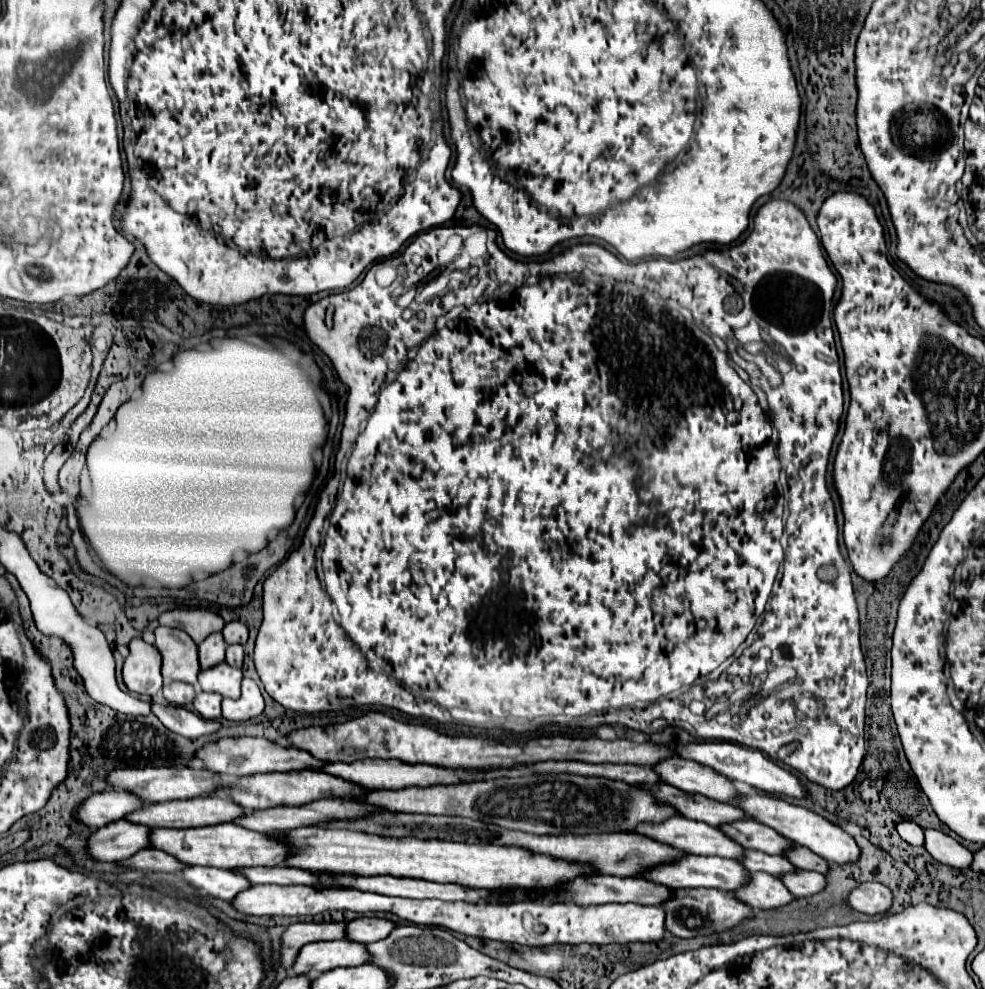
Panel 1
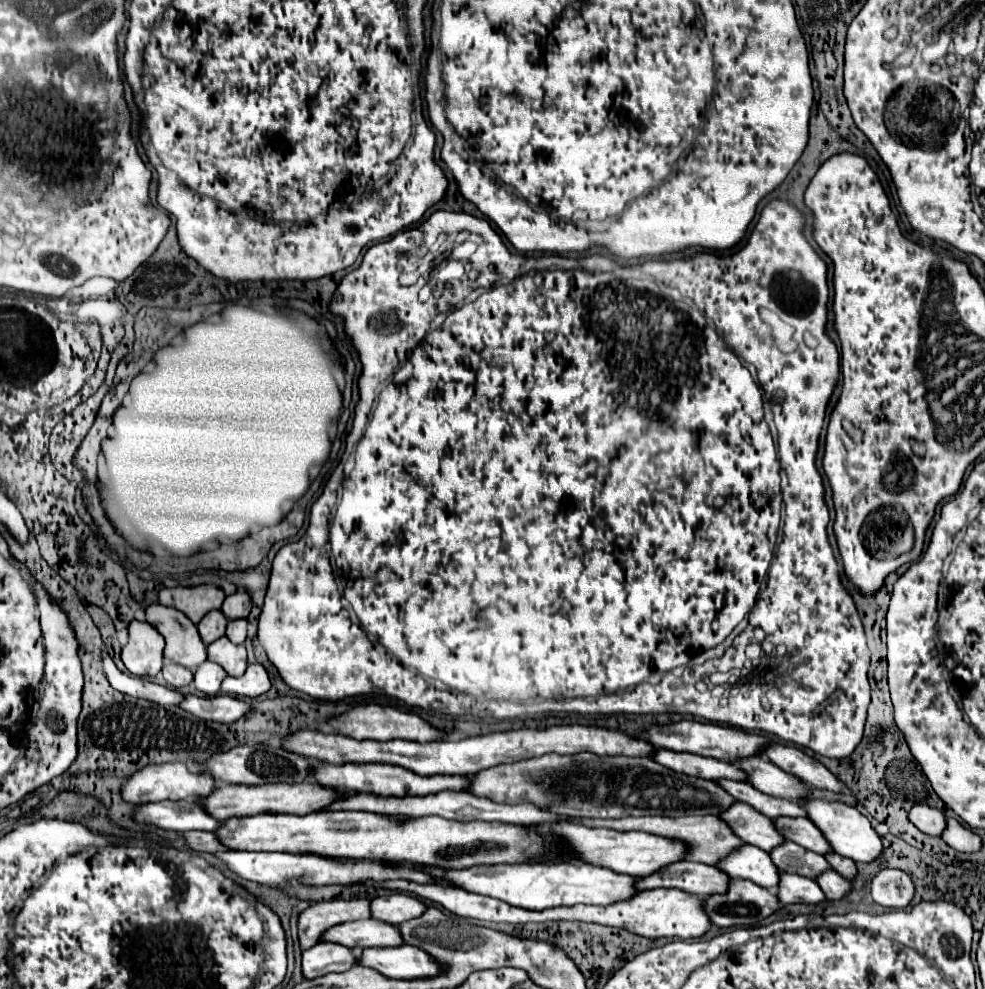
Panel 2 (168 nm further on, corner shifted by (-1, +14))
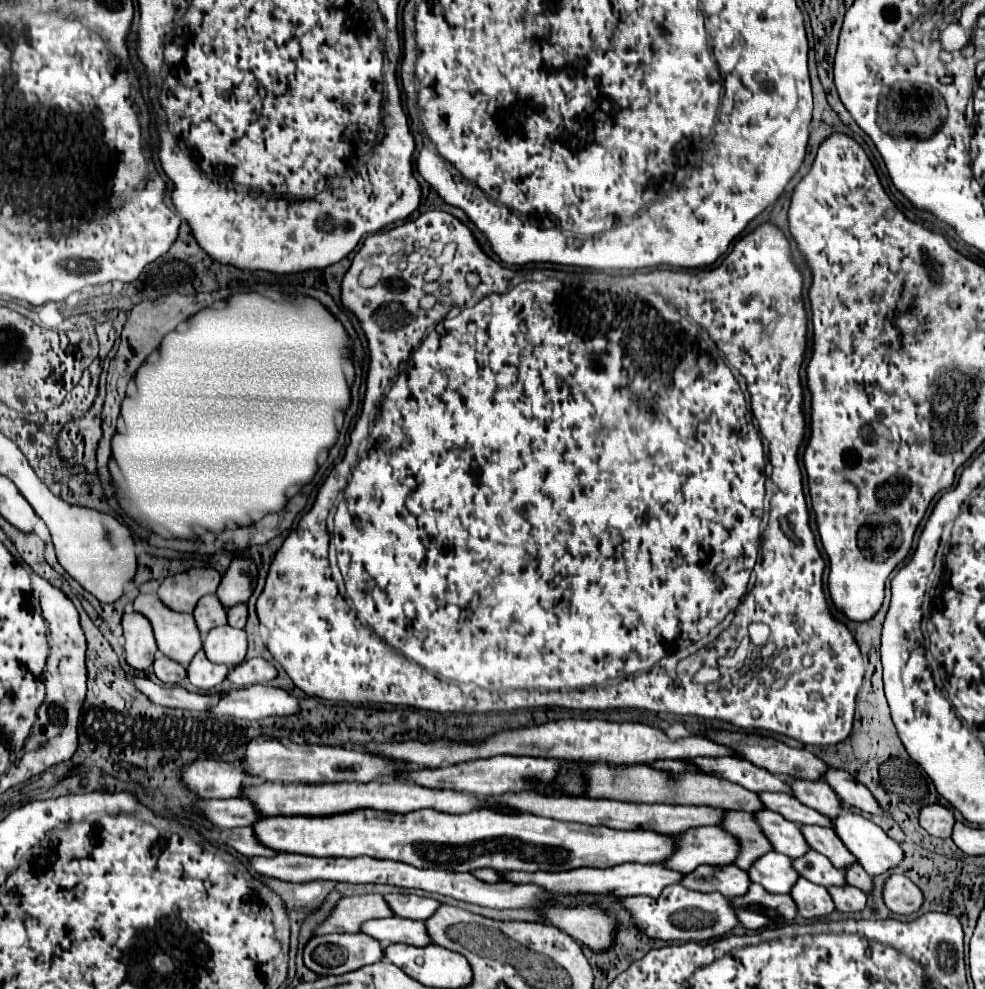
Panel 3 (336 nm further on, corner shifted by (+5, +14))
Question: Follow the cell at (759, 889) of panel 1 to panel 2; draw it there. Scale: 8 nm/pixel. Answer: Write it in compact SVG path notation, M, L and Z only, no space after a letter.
M780 871L776 895L780 903L820 903L826 899L814 879L802 875L790 875L784 871Z

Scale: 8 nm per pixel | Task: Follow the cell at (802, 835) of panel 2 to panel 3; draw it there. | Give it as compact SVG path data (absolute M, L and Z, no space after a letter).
M804 825L804 837L808 837L808 843L812 845L814 851L826 855L836 869L846 871L850 865L856 863L856 857L846 849L846 845L840 841L834 829L824 829L824 827L812 827Z

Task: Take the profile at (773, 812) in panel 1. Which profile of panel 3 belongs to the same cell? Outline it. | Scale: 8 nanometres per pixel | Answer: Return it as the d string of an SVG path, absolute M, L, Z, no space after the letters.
M844 811L834 821L836 835L858 857L858 863L872 877L882 875L904 861L902 847L890 839L878 825L858 813Z

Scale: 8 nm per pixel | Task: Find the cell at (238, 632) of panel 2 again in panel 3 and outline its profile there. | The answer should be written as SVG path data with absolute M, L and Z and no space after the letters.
M236 603L234 607L228 609L228 623L232 627L242 629L246 625L246 619L248 619L248 605L246 603Z

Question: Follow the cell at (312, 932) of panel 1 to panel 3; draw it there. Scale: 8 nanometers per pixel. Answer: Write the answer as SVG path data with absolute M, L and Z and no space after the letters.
M362 895L362 897L344 897L334 909L332 917L326 919L336 933L360 933L360 925L370 919L394 917L394 911L388 907L382 895Z

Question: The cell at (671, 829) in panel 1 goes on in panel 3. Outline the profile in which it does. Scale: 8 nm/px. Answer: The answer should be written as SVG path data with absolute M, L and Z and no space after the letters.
M764 809L764 813L760 813L760 825L764 825L764 833L772 837L772 845L776 845L778 853L796 859L810 851L810 845L806 843L800 825L784 819L780 813Z

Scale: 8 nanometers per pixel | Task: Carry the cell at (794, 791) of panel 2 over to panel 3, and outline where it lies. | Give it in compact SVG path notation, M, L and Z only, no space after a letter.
M792 781L792 789L796 789L798 801L804 801L804 805L824 813L826 817L834 819L842 811L840 797L824 781Z

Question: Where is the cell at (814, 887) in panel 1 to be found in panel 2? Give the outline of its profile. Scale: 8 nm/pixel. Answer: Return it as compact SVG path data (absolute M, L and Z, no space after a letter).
M834 869L822 871L814 881L822 887L826 899L830 899L830 901L832 899L842 899L850 891L850 881L844 879L844 877L840 877Z

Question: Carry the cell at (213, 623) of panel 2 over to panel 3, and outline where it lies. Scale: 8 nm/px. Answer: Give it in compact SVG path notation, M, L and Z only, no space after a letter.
M208 595L202 597L194 609L194 617L198 623L198 629L202 633L202 637L206 637L206 633L214 627L226 625L226 607L220 603L220 599L216 595Z

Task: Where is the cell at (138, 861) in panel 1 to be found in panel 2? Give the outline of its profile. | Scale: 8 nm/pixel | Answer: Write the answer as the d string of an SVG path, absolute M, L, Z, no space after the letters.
M188 831L182 835L182 841L194 853L216 853L218 849L226 849L216 841L212 833L204 833L204 831Z

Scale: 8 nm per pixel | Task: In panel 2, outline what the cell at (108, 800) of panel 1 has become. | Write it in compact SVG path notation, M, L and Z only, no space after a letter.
M164 763L164 765L146 765L138 773L130 775L122 783L122 799L126 803L152 803L152 801L180 801L180 799L196 799L206 797L214 789L214 779L206 773L192 773L186 763Z

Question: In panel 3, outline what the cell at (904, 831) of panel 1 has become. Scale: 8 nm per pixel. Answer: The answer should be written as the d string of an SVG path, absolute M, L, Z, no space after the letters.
M926 805L920 813L920 825L932 835L932 837L940 837L946 839L952 835L952 827L954 827L954 813L950 807L944 805Z

